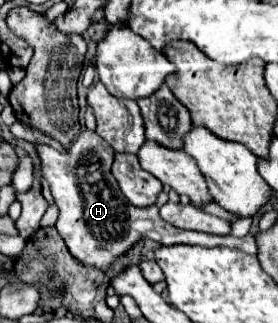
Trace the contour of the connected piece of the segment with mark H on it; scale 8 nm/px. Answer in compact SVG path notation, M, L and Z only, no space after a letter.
M83 130L79 138L61 150L53 150L49 146L37 146L41 158L41 174L51 186L51 194L55 204L59 206L57 230L65 240L69 252L83 264L107 272L109 266L127 254L141 238L149 238L163 246L173 244L195 244L195 246L231 246L243 250L247 254L257 254L255 238L251 234L243 238L235 236L207 236L203 232L183 232L163 222L159 216L159 208L139 208L127 202L127 198L119 192L117 180L111 174L113 154L115 150L91 130Z

